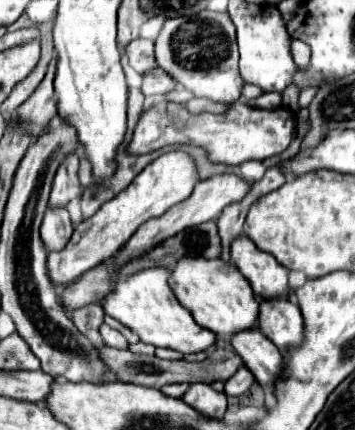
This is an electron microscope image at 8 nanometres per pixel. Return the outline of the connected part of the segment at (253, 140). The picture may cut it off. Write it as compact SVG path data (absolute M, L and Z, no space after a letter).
M238 99L228 107L226 113L192 115L180 103L160 101L142 113L134 131L134 139L130 143L130 153L142 155L164 145L198 145L204 147L210 159L216 163L240 165L250 159L262 161L266 157L282 153L292 143L294 129L296 115L286 107L278 107L272 111L252 109L242 99Z

